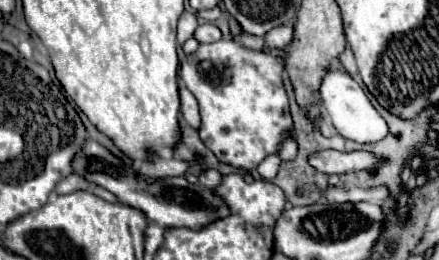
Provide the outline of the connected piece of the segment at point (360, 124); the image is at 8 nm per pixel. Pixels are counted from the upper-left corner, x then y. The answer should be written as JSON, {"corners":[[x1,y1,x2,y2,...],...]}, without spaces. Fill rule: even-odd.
{"corners":[[329,69,321,83,321,101,323,101,325,115,331,117,341,137,351,139,355,143,377,143,389,135,389,127,385,119,377,113,377,109,371,105,365,91,349,73,341,69]]}

